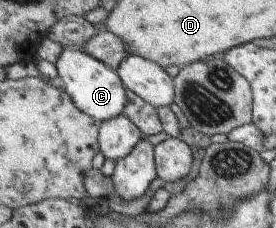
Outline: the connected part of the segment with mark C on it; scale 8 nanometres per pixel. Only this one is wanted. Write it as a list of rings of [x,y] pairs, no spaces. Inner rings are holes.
[[[65,47],[56,64],[59,77],[63,81],[65,91],[86,114],[94,117],[99,123],[124,114],[127,102],[127,87],[123,78],[108,63],[92,56],[81,47]]]

